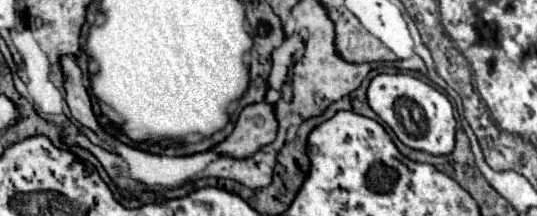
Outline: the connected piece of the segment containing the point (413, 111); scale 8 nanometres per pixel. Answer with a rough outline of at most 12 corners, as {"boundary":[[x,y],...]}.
{"boundary":[[377,74],[371,110],[415,150],[455,146],[449,98],[409,74]]}

